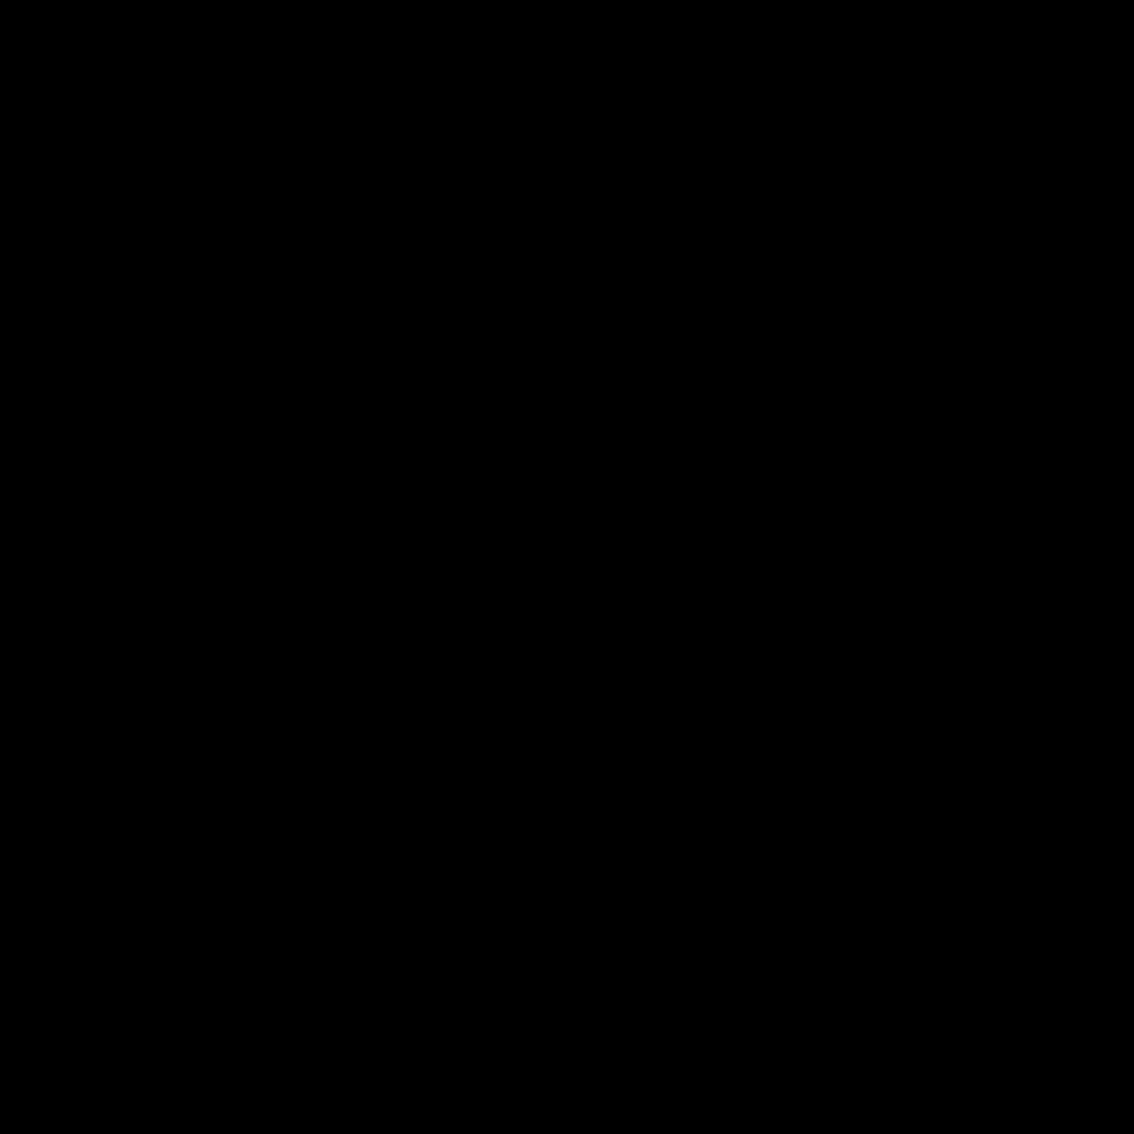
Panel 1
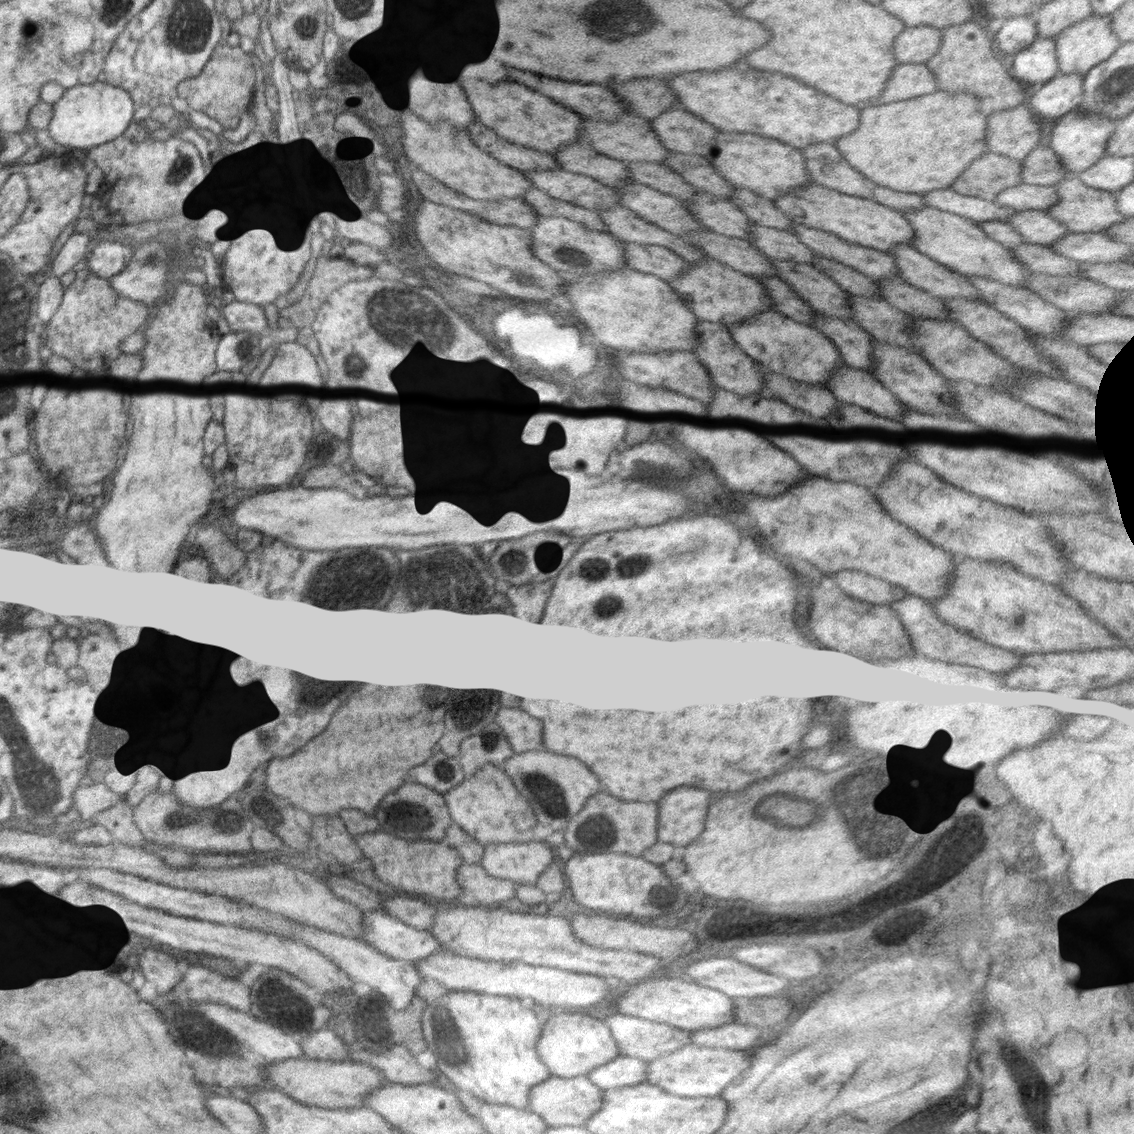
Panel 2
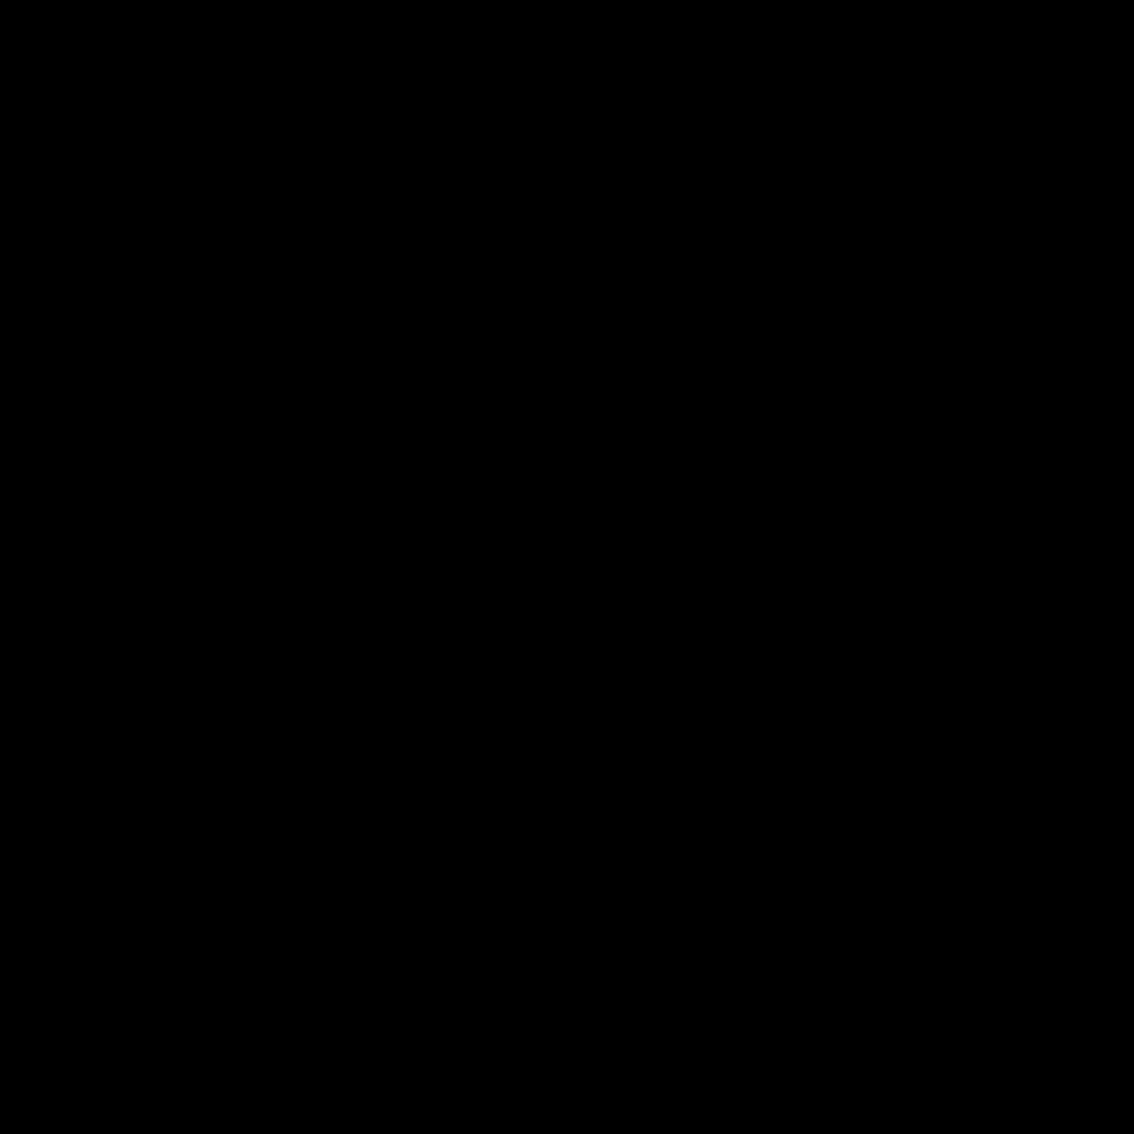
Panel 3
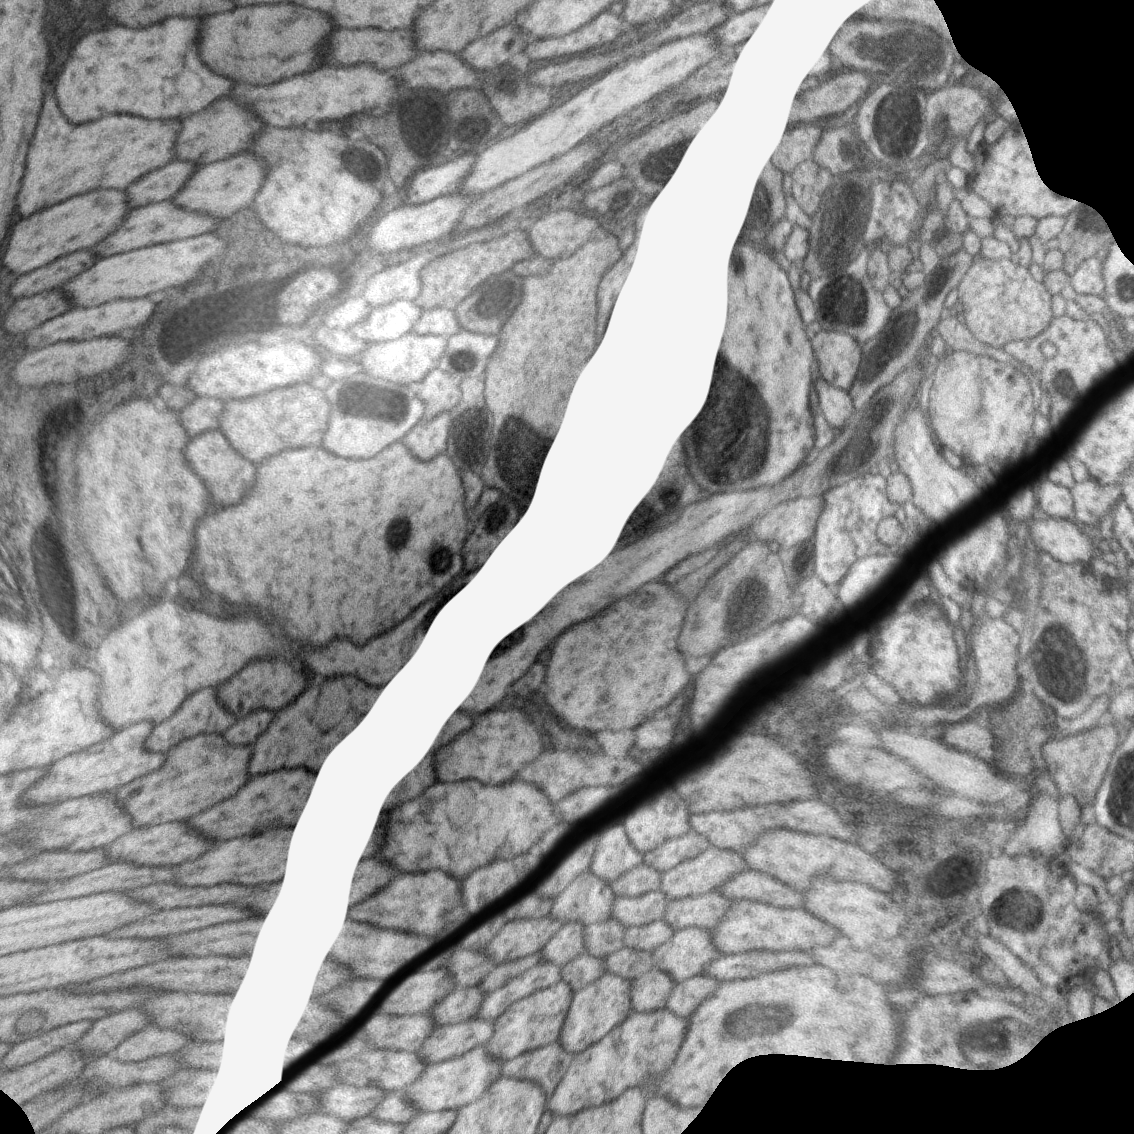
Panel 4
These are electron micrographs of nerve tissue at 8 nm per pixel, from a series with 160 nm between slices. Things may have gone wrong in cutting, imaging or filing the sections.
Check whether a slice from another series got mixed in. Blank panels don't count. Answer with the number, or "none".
none

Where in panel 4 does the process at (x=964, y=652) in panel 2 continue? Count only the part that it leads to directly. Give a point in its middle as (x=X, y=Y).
(x=203, y=711)

